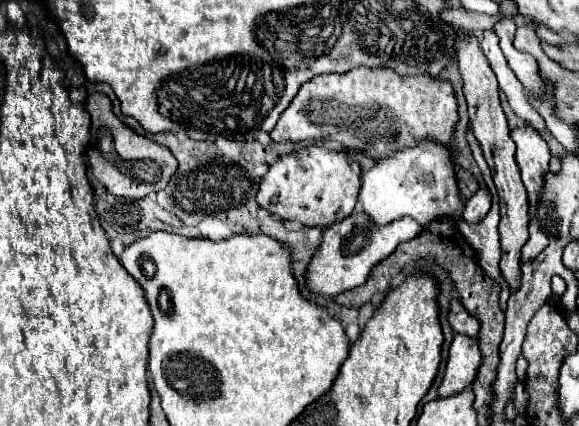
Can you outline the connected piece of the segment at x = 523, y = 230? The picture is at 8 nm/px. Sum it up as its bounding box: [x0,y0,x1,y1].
[455,34,529,292]

